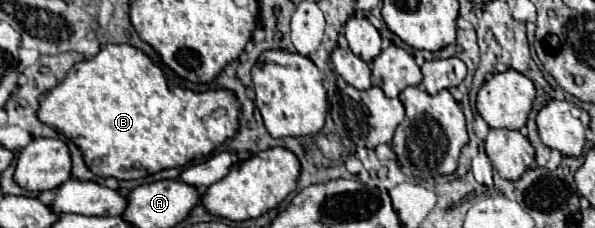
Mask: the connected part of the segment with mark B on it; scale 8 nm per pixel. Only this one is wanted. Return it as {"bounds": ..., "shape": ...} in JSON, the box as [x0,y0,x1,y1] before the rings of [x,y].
{"bounds":[39,43,239,179],"shape":[[[105,43],[91,59],[75,63],[67,77],[55,85],[43,99],[39,99],[39,121],[55,127],[61,135],[71,139],[83,153],[85,165],[99,177],[115,179],[143,179],[157,171],[183,168],[191,161],[209,157],[225,139],[235,137],[239,129],[239,103],[231,91],[193,93],[171,85],[163,71],[139,49],[131,45]]]}

